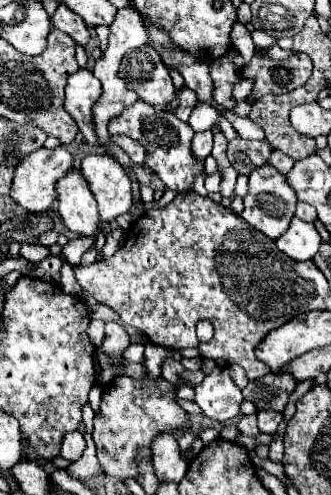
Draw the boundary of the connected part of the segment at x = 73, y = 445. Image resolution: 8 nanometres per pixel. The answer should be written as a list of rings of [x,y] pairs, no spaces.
[[[69,432],[65,438],[63,438],[63,446],[61,446],[61,456],[75,462],[81,458],[85,450],[85,438],[81,432]]]

